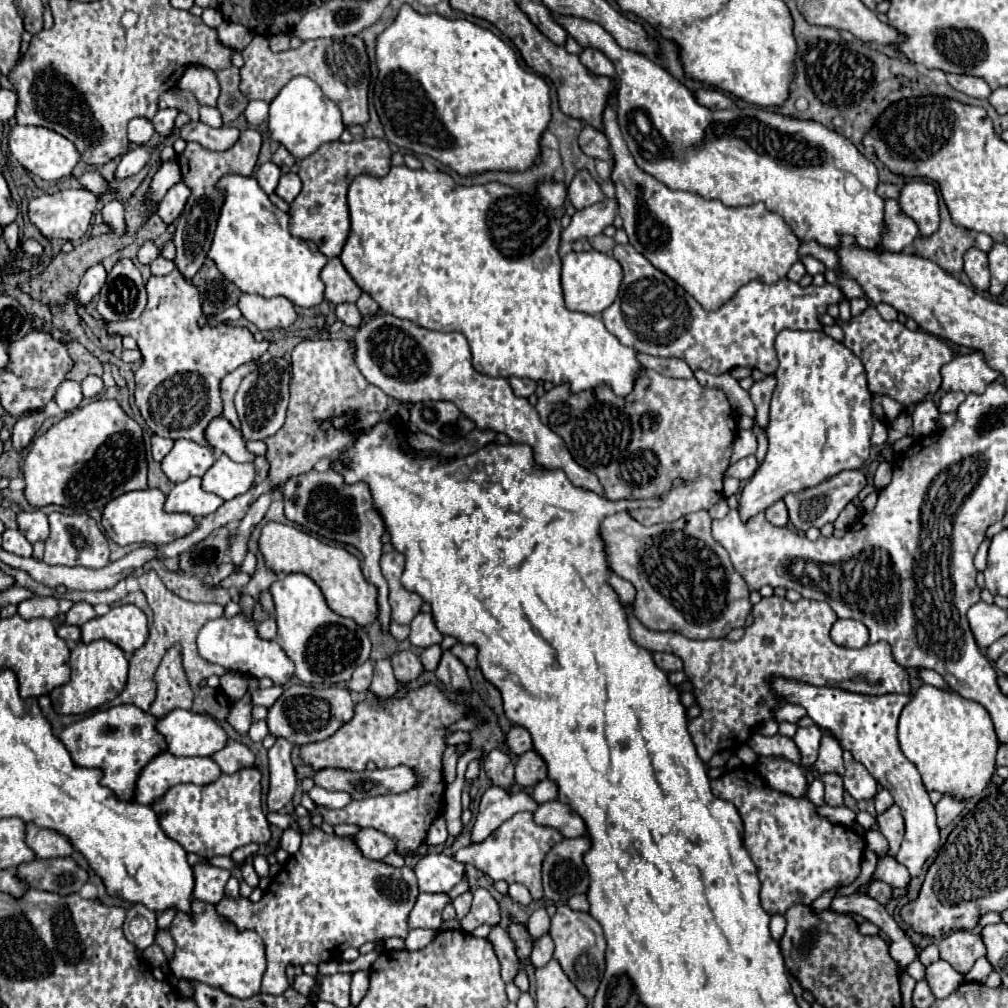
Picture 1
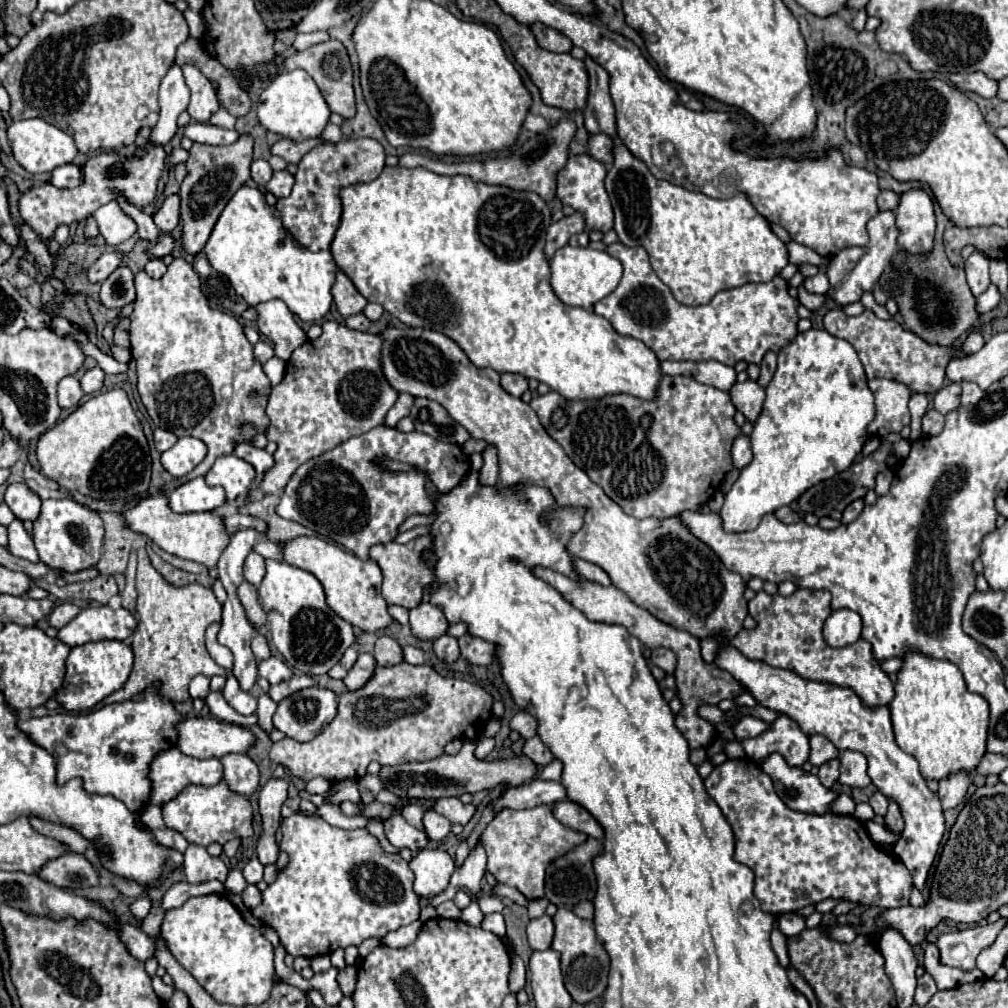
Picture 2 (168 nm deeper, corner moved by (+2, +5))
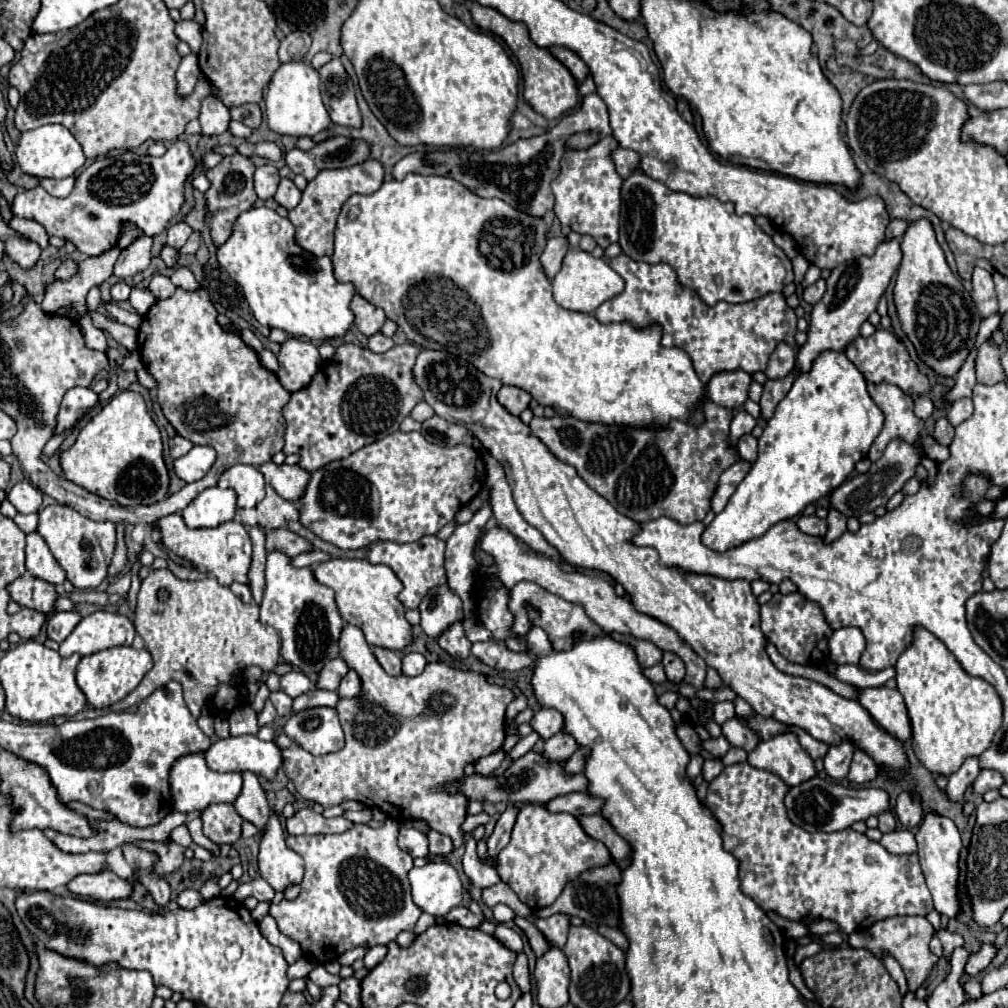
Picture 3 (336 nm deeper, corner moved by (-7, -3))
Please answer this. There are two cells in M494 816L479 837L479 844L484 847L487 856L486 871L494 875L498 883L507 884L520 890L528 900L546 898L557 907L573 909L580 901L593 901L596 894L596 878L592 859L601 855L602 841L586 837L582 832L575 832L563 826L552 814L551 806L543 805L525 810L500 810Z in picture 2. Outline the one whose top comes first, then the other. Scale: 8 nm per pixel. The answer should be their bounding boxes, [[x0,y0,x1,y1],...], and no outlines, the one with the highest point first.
[[479,805,586,900],[545,837,602,909]]

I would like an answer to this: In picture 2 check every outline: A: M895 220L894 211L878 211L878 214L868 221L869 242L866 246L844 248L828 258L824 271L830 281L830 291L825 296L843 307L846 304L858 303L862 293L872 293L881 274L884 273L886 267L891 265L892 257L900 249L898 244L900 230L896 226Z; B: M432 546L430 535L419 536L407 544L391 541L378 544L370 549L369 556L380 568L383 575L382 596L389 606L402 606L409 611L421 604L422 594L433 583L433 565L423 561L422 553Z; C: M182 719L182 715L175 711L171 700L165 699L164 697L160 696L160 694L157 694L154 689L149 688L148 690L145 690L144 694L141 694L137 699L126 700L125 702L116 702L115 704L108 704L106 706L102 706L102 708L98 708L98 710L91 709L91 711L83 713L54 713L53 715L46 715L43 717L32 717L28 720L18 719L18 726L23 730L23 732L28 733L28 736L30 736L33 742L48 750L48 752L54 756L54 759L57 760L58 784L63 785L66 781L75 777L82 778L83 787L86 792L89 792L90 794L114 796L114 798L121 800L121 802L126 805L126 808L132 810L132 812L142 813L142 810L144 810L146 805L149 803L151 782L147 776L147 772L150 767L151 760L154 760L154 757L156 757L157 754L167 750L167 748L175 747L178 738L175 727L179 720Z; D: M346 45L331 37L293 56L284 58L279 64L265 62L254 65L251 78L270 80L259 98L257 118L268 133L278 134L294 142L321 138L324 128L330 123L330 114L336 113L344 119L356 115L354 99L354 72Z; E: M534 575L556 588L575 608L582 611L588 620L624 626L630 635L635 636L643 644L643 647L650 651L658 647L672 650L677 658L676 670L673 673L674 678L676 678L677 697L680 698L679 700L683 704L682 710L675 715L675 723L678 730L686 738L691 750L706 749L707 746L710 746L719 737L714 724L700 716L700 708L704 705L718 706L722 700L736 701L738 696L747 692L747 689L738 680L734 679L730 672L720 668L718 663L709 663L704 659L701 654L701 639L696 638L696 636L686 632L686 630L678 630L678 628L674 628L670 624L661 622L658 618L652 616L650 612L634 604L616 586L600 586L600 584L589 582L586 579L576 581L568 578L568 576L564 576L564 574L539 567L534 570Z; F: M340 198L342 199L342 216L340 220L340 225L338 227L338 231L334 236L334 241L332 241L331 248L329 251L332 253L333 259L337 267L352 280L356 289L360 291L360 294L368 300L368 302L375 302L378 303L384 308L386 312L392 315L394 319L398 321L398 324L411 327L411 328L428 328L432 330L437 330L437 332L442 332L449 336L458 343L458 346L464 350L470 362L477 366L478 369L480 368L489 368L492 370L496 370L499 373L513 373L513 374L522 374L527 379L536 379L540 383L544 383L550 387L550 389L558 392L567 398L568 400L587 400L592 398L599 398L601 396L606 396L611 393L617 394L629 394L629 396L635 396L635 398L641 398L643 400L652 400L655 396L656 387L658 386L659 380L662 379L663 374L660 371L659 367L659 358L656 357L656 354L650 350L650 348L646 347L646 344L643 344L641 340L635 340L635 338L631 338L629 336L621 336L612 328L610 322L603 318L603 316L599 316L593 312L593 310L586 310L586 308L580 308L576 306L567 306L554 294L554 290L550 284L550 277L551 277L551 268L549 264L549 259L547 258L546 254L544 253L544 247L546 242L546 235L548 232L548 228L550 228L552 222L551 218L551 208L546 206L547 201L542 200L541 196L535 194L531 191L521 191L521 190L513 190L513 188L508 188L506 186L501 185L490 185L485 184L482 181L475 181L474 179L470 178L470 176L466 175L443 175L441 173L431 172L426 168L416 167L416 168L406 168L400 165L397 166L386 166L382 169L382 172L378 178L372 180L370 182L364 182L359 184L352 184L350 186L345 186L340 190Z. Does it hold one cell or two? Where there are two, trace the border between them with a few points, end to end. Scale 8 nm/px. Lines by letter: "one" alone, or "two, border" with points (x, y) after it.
A: one
B: one
C: one
D: two, border (271, 79), (277, 73), (298, 67), (303, 69), (315, 81), (331, 112)
E: one
F: one

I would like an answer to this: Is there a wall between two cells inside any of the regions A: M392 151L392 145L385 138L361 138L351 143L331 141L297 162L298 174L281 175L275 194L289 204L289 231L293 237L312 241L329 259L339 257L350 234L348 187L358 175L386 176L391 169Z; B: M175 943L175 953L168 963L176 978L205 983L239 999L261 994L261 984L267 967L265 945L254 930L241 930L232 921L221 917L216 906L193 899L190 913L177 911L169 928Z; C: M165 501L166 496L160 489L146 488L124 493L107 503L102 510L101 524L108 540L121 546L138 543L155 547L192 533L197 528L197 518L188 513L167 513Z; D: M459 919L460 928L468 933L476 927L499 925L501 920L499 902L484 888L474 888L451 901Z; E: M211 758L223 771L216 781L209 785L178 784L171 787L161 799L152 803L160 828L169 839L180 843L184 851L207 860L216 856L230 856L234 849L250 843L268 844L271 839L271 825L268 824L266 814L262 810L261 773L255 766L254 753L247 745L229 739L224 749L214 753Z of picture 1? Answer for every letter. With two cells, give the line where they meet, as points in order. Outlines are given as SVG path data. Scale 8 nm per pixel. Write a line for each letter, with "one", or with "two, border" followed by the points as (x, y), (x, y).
A: two, border (296, 174), (299, 176), (301, 189), (288, 203)
B: one
C: one
D: two, border (473, 889), (471, 905), (466, 914), (459, 919)
E: two, border (255, 766), (242, 768), (231, 774), (223, 773)

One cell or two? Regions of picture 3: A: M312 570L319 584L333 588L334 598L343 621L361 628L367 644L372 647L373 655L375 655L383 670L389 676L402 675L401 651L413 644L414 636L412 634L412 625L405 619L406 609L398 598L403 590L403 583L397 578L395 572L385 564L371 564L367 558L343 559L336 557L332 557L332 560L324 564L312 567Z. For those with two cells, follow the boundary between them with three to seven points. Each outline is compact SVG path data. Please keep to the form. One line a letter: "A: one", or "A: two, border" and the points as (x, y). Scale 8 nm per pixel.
A: two, border (372, 647), (384, 647), (400, 653)

